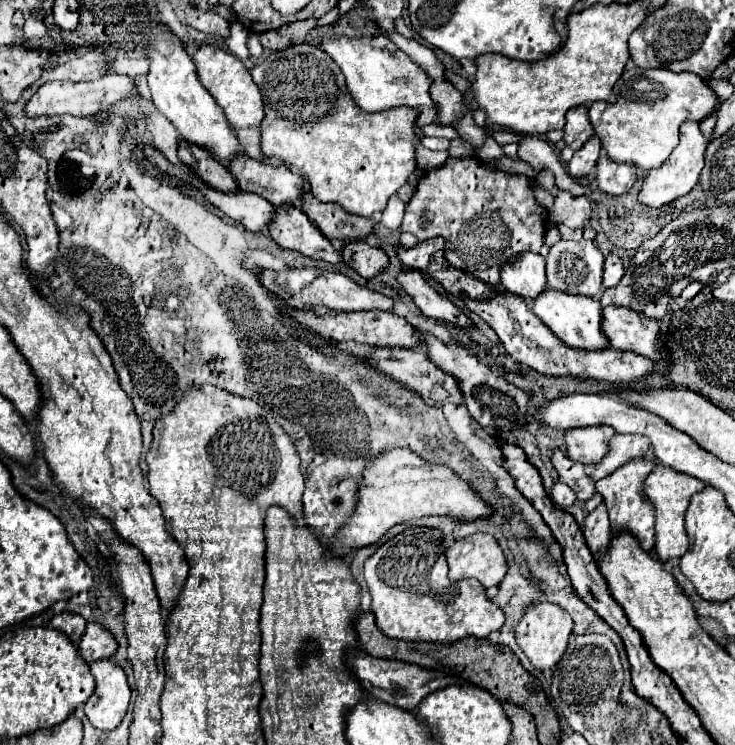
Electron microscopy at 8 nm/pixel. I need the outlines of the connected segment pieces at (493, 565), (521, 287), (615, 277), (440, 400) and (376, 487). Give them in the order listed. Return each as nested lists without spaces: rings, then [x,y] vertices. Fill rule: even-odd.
[[[472,534],[458,540],[448,552],[452,580],[476,578],[484,588],[498,586],[506,576],[506,558],[492,534]]]
[[[524,252],[508,262],[500,272],[500,284],[522,298],[538,298],[546,290],[544,258],[540,254]]]
[[[608,254],[606,260],[604,260],[604,286],[606,288],[612,288],[618,284],[618,280],[622,278],[624,274],[624,266],[622,266],[622,260],[614,254]]]
[[[378,348],[372,358],[370,364],[376,366],[378,370],[386,372],[388,376],[392,376],[394,380],[402,382],[404,386],[416,390],[422,400],[430,406],[442,406],[446,402],[454,402],[454,404],[464,404],[464,396],[460,394],[460,386],[456,382],[456,378],[452,378],[452,374],[440,370],[436,364],[430,362],[426,352],[420,350],[408,350],[408,348]]]
[[[390,448],[382,456],[378,456],[366,470],[358,490],[358,506],[354,516],[342,526],[338,534],[338,546],[334,544],[334,552],[346,556],[350,550],[368,546],[376,542],[390,526],[404,522],[408,518],[420,518],[428,514],[448,514],[452,518],[476,520],[480,516],[488,516],[490,508],[480,500],[464,480],[460,480],[446,466],[434,466],[424,462],[412,450]]]

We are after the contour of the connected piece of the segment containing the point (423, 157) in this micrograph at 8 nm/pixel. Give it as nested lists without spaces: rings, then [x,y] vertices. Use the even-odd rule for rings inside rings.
[[[422,144],[416,146],[416,162],[422,172],[432,170],[432,168],[440,168],[446,160],[448,160],[448,152],[432,152],[432,150],[424,148]]]

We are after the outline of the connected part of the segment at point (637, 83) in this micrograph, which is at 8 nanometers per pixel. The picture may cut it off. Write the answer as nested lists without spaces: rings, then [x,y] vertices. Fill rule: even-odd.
[[[626,68],[614,86],[614,94],[618,96],[616,104],[605,102],[601,106],[596,101],[590,106],[588,116],[594,126],[594,136],[600,138],[602,148],[612,160],[634,164],[646,172],[660,168],[676,148],[678,126],[684,120],[700,122],[718,104],[718,98],[700,76],[692,72],[676,74],[666,68]]]

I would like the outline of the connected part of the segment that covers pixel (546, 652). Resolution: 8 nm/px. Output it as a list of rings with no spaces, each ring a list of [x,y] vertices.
[[[548,602],[528,606],[526,614],[522,616],[520,624],[516,626],[516,642],[518,642],[518,646],[530,658],[532,666],[536,670],[540,670],[540,672],[552,670],[560,662],[560,658],[564,656],[570,634],[572,634],[572,618],[568,616],[568,612],[564,612],[560,606],[548,604]]]

